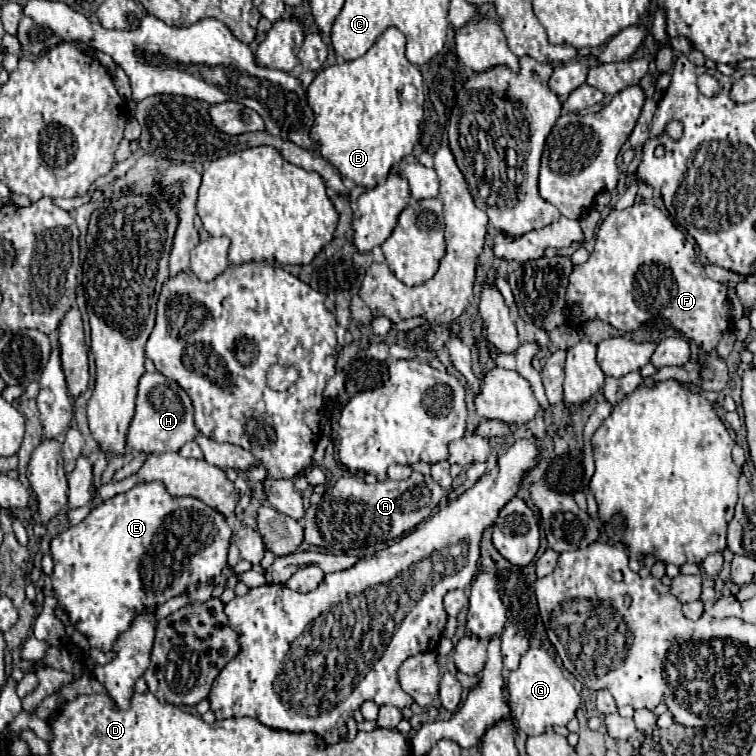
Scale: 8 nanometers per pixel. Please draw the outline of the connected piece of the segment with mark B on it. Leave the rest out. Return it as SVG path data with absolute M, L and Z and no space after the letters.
M388 28L364 56L320 70L306 90L314 112L310 138L344 178L362 188L382 184L390 168L412 154L420 136L424 81L418 66L406 60L404 46L404 34Z

